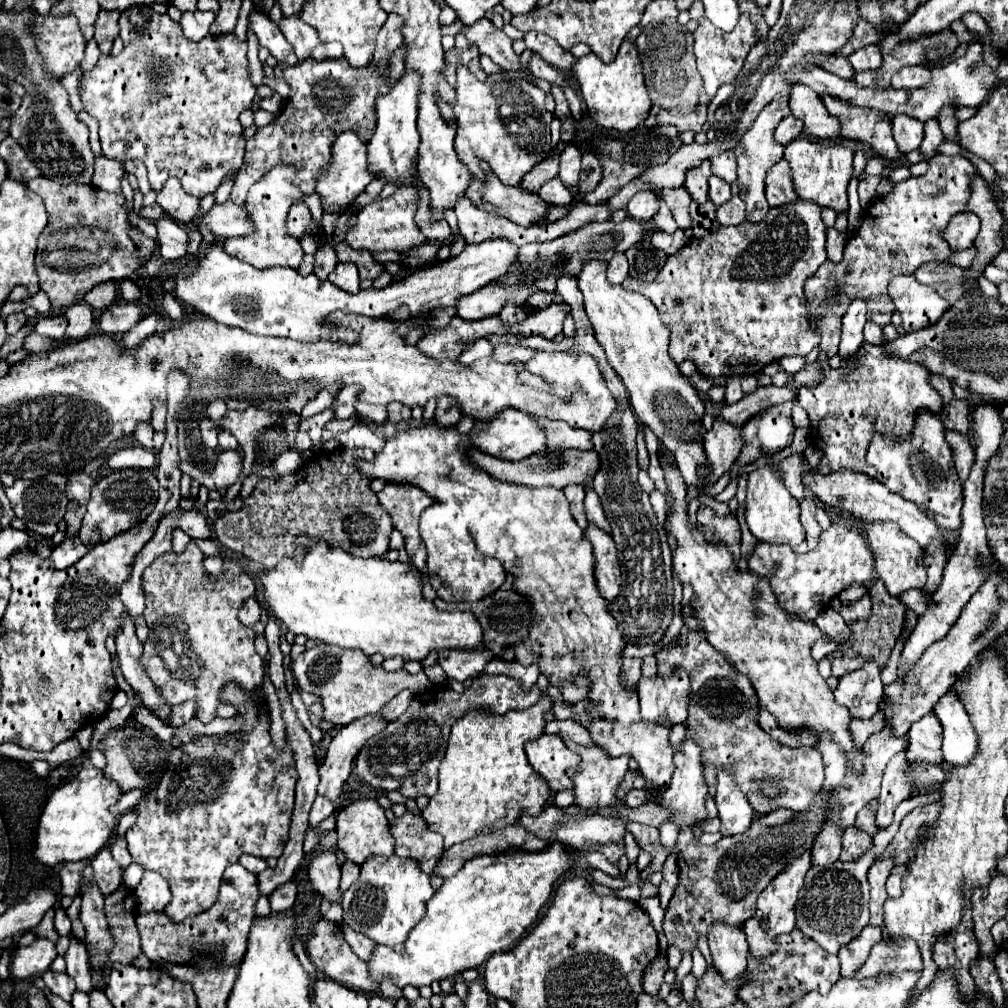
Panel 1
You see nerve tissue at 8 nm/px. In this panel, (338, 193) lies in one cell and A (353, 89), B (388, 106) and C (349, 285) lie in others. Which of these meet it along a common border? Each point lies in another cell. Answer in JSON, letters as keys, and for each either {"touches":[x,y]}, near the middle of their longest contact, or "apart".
{"A":{"touches":[331,151]},"B":{"touches":[368,161]},"C":"apart"}

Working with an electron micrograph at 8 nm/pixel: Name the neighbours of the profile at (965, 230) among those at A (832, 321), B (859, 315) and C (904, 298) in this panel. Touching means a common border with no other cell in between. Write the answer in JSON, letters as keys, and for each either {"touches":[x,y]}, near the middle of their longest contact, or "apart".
{"A":{"touches":[945,228]},"B":"apart","C":"apart"}

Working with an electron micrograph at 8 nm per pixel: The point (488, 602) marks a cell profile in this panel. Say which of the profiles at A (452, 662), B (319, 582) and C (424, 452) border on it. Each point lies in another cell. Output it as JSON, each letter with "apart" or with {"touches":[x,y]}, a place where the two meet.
{"A":{"touches":[488,650]},"B":{"touches":[463,611]},"C":{"touches":[531,610]}}

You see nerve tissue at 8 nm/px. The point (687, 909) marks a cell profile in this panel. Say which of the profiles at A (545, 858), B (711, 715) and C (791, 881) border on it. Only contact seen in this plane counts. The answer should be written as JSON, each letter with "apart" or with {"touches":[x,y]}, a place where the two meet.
{"A":"apart","B":{"touches":[809,806]},"C":{"touches":[771,880]}}

